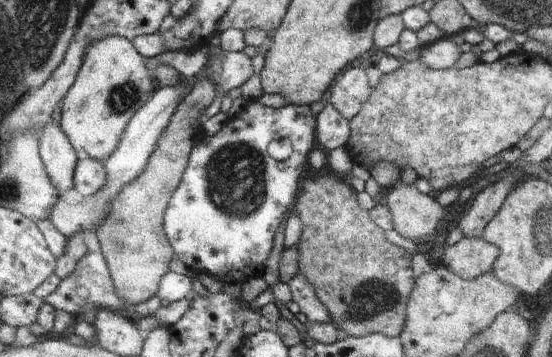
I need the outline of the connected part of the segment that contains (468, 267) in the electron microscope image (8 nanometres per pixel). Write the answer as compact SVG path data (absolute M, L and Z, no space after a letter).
M463 237L444 247L443 266L453 274L467 280L489 273L499 249L479 237Z

